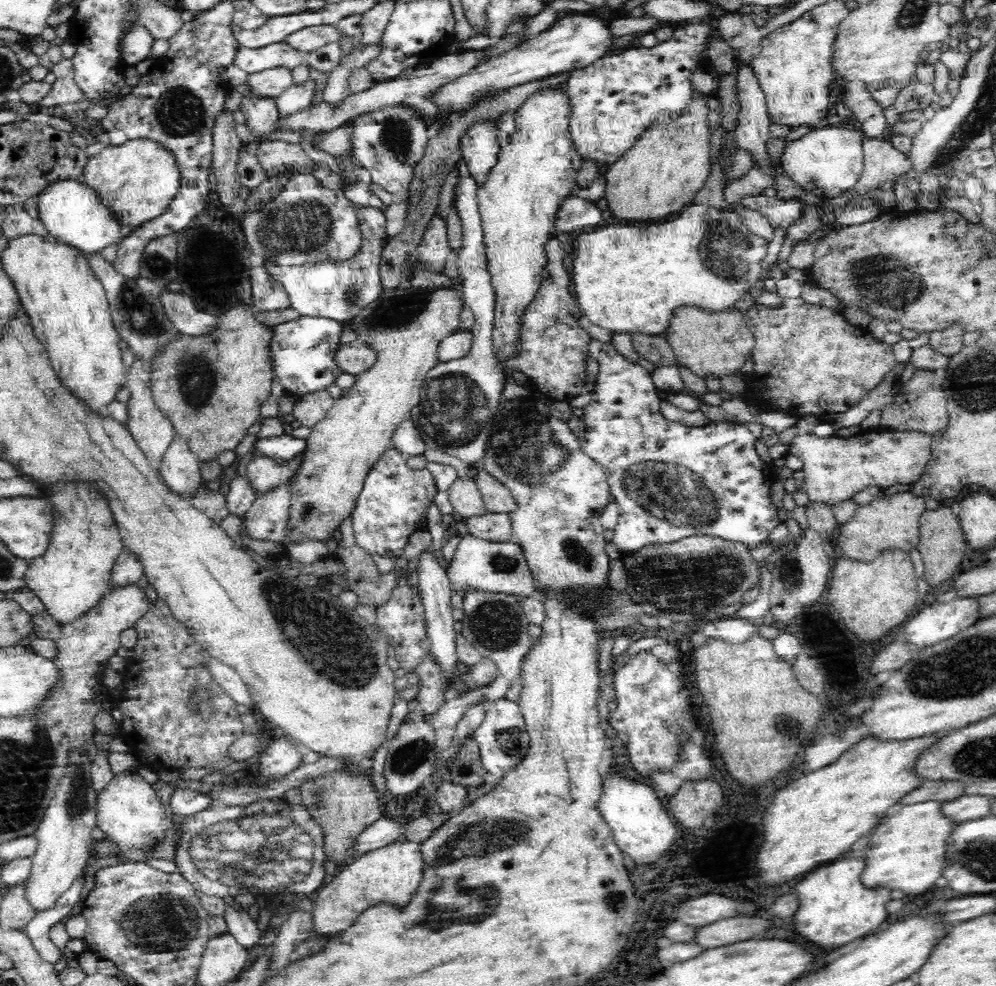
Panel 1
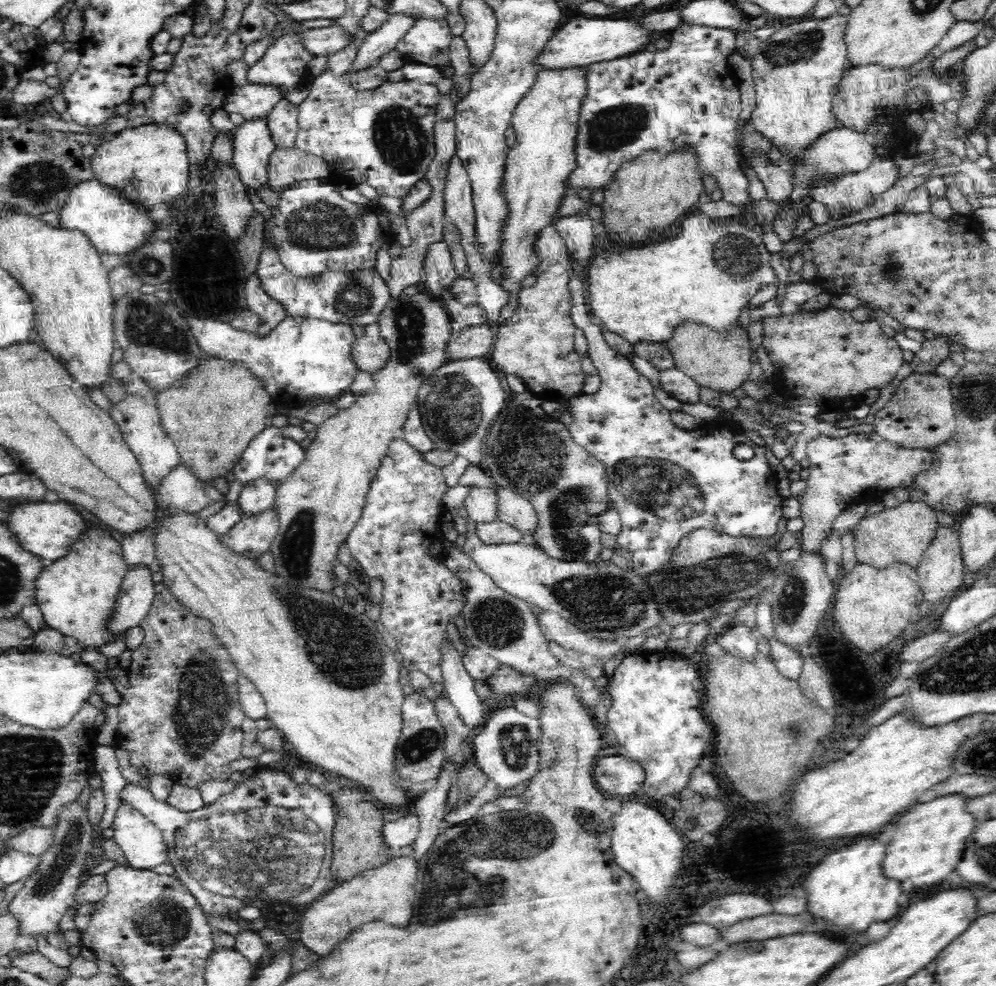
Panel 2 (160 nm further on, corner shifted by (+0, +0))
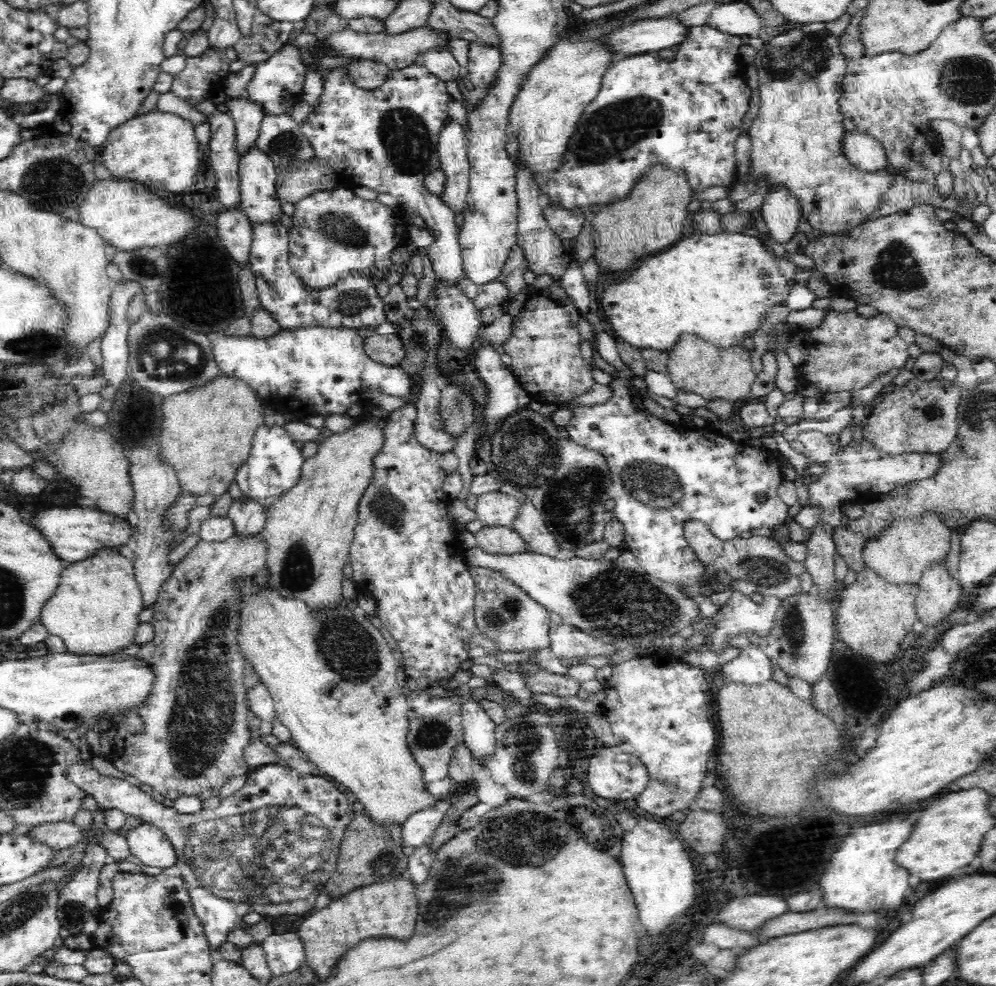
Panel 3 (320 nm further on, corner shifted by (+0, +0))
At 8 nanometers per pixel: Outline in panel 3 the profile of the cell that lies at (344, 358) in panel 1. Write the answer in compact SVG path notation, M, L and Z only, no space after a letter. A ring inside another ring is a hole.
M396 333L374 334L370 338L364 338L364 352L373 362L384 366L397 366L404 357L404 346L401 346L400 339L396 338Z

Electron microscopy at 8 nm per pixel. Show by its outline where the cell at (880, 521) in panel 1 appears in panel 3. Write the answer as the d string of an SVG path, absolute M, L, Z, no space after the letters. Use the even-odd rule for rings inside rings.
M924 512L919 517L896 516L877 537L864 542L861 554L866 566L873 568L885 581L918 584L929 561L941 558L950 550L951 532L935 512Z

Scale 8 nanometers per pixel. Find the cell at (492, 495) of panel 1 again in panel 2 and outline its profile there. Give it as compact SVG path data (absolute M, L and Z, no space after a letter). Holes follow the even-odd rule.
M502 486L494 490L498 497L496 512L499 520L517 528L528 542L531 542L531 532L537 520L533 512L532 503L528 502L520 493L514 492Z

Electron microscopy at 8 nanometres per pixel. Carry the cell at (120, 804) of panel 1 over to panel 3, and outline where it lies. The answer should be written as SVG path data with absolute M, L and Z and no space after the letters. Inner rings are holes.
M141 823L126 835L131 859L154 868L172 868L176 866L176 851L170 839L155 825Z

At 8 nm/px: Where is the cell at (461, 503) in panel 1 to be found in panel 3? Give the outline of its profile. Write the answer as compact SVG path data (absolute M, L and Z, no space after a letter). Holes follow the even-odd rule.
M501 491L488 492L477 496L474 511L483 526L512 528L512 522L520 510L520 499Z

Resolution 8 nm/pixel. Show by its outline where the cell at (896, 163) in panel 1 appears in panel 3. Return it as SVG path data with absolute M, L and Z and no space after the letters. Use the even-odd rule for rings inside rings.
M800 28L787 30L765 42L762 49L756 52L753 60L757 68L759 80L760 106L751 127L750 169L752 186L756 189L758 182L764 179L770 191L784 187L798 199L802 218L821 235L832 235L860 227L878 210L886 192L892 187L894 173L891 170L877 170L866 173L855 169L842 154L841 137L846 134L842 125L844 115L840 114L837 98L841 94L841 81L847 72L846 55L838 48L838 38L820 32L820 64L812 64L810 56L812 36L802 32Z

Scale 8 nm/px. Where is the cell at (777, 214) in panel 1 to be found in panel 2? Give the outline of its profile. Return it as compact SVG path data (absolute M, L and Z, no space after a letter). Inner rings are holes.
M683 22L671 32L668 48L655 51L638 51L628 56L595 62L586 67L585 94L581 101L577 122L576 167L569 179L568 193L577 190L606 191L614 173L625 162L640 157L645 150L658 149L672 152L684 145L692 145L699 158L703 176L710 176L718 183L723 199L736 208L745 208L753 202L748 195L749 179L741 168L737 152L738 120L740 118L740 87L730 86L735 74L728 58L736 52L736 31Z

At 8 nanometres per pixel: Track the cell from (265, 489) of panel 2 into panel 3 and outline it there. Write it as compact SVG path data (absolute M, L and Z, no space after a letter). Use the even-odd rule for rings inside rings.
M243 495L240 499L233 500L228 515L232 519L235 533L240 533L240 535L260 534L265 525L265 508Z

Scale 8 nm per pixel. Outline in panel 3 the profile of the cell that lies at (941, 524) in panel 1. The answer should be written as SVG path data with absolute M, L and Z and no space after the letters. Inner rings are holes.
M944 564L926 565L917 585L917 618L928 628L938 626L940 620L948 618L960 606L960 593L963 588L959 581L948 574Z

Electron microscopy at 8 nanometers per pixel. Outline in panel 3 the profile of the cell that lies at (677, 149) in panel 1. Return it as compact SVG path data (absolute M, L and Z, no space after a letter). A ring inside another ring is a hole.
M656 162L642 173L628 196L601 205L592 220L592 242L596 248L593 258L599 264L601 276L622 268L629 269L650 252L660 252L660 248L668 248L668 244L680 240L687 228L688 223L684 220L692 197L695 197L695 190L684 170L672 170L668 165Z

